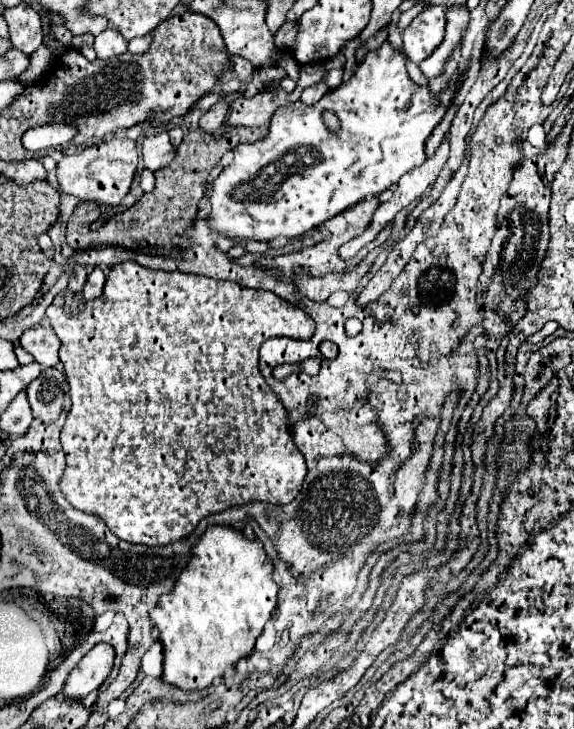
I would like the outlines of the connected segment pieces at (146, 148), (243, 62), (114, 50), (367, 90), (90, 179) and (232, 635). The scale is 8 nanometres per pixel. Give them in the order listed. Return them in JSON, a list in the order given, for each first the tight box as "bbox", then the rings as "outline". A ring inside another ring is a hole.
[{"bbox":[143,133,175,171],"outline":[[[159,133],[153,137],[147,137],[143,141],[143,160],[145,167],[151,171],[167,167],[175,157],[175,149],[169,141],[169,133]]]},{"bbox":[231,57,253,81],"outline":[[[231,57],[231,65],[233,65],[233,71],[237,75],[239,81],[249,81],[251,75],[253,75],[253,67],[247,59],[239,59],[239,57]]]},{"bbox":[93,29,127,59],"outline":[[[105,29],[95,37],[93,49],[97,51],[99,59],[111,59],[115,55],[123,55],[127,51],[127,41],[115,29]]]},{"bbox":[209,41,467,241],"outline":[[[385,41],[377,51],[369,51],[357,73],[347,83],[325,93],[315,105],[297,101],[293,105],[279,107],[271,119],[269,133],[263,139],[255,143],[241,143],[233,149],[233,163],[225,167],[213,183],[209,199],[211,229],[241,241],[273,241],[275,237],[293,239],[343,213],[355,203],[387,191],[407,171],[419,167],[427,159],[425,143],[433,129],[443,121],[455,93],[463,87],[467,71],[453,75],[447,87],[439,95],[433,95],[427,85],[417,85],[409,79],[403,55],[389,51],[389,47],[389,41]],[[323,111],[333,111],[339,117],[341,125],[337,131],[329,131],[323,123]]]},{"bbox":[57,137,139,205],"outline":[[[113,137],[99,145],[91,145],[81,153],[67,153],[57,165],[59,191],[77,197],[79,201],[95,201],[103,205],[119,205],[129,193],[137,171],[139,155],[135,141],[129,137]]]},{"bbox":[149,525,279,691],"outline":[[[213,525],[213,527],[209,527],[209,529],[205,531],[205,535],[199,539],[199,543],[193,547],[191,553],[193,553],[193,555],[191,555],[191,563],[183,569],[183,573],[181,573],[181,577],[179,577],[175,589],[173,589],[171,593],[167,593],[167,595],[161,595],[159,601],[157,601],[157,607],[153,607],[153,611],[149,613],[153,625],[159,629],[159,641],[161,641],[161,645],[163,645],[163,657],[165,657],[165,659],[163,659],[163,677],[161,677],[161,679],[163,679],[167,685],[179,687],[181,691],[201,691],[201,689],[207,689],[207,687],[213,683],[213,679],[223,677],[223,673],[225,673],[227,667],[237,665],[239,659],[245,659],[245,657],[253,651],[257,637],[263,633],[265,623],[271,619],[273,609],[277,607],[277,591],[279,591],[277,583],[273,581],[273,563],[271,563],[269,557],[265,555],[263,545],[261,545],[259,541],[247,541],[241,531],[235,531],[235,529],[223,527],[223,525]]]}]

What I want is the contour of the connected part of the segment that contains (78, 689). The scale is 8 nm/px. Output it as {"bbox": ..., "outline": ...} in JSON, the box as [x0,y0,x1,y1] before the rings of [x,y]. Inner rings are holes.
{"bbox":[63,643,115,699],"outline":[[[107,643],[95,645],[79,661],[79,665],[69,673],[65,689],[63,689],[63,695],[67,699],[83,699],[91,691],[99,689],[101,683],[111,673],[113,661],[115,661],[115,649],[113,649],[113,645],[107,645]]]}

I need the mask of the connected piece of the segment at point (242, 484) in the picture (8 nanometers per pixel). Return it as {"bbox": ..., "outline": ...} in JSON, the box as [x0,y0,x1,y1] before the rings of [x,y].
{"bbox":[47,261,315,547],"outline":[[[125,261],[113,267],[107,275],[107,283],[103,289],[103,297],[95,301],[87,301],[85,309],[79,313],[67,313],[65,307],[51,305],[47,309],[47,317],[51,321],[53,331],[61,339],[59,357],[63,363],[63,371],[69,383],[71,395],[71,411],[61,431],[61,443],[67,457],[67,469],[59,481],[59,489],[63,497],[79,511],[95,515],[99,521],[107,525],[107,529],[133,545],[147,545],[147,547],[163,547],[185,539],[191,535],[201,519],[223,513],[235,505],[247,505],[253,501],[271,503],[271,505],[285,505],[291,503],[297,493],[301,491],[303,479],[307,475],[305,459],[295,447],[289,427],[287,427],[287,413],[283,413],[283,405],[279,403],[277,395],[273,395],[271,387],[265,383],[257,369],[259,347],[271,337],[293,337],[293,339],[311,339],[315,331],[313,319],[303,313],[299,307],[279,299],[275,293],[247,289],[233,281],[217,281],[199,275],[187,273],[167,273],[167,271],[153,271],[141,267],[133,261]]]}

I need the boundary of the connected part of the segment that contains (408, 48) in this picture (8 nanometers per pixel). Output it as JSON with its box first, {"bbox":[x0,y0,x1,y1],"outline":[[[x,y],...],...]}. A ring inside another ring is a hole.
{"bbox":[403,7,447,63],"outline":[[[429,7],[403,31],[403,53],[413,63],[421,63],[431,55],[431,51],[435,51],[435,47],[439,47],[439,43],[443,43],[447,23],[445,15],[445,7]]]}

